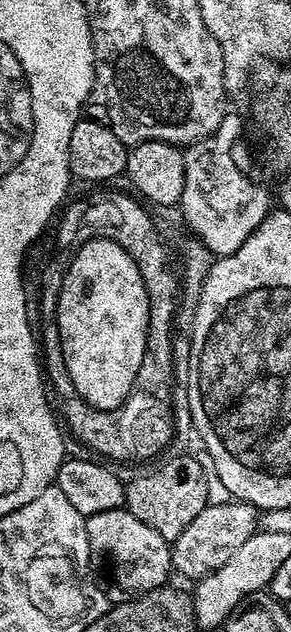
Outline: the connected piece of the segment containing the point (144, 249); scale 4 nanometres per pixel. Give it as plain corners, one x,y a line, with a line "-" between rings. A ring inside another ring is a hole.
97,193
94,197
89,197
86,201
77,201
69,210
66,208
60,214
61,226
57,229
57,254
49,261
49,266
45,269
45,278
41,281
41,329
39,325
39,345
43,350
43,373
47,378
48,384
55,392
61,396
61,401
65,404
65,421
64,424
73,428
73,433
78,437
78,442
82,446
86,443
93,443
95,439
101,439
99,447
103,445
103,449
111,451
111,445
119,447
117,453
117,463
119,463
119,455
129,455
129,449
125,453
125,445
121,445
113,435
117,431
111,431
111,423
107,421
109,417
109,409
96,409
91,407
79,395
79,391
75,391
69,383
69,372
65,370
65,362
61,359
61,336
59,335
59,327
57,326
57,300
61,294
61,281
65,277
65,273
69,270
69,261
74,253
77,252
79,246
88,241
93,241
97,237
102,237
108,241
117,241
119,247
123,247
123,251
127,251
127,255
131,255
131,259
139,267
139,275
143,277
145,290
149,293
149,323
154,330
161,329
165,325
165,321
172,322
176,318
179,302
177,302
177,293
179,297
179,277
176,272
169,270
169,257
165,254
167,250
166,242
158,233
155,223
149,217
150,210
136,196
128,197
125,193

